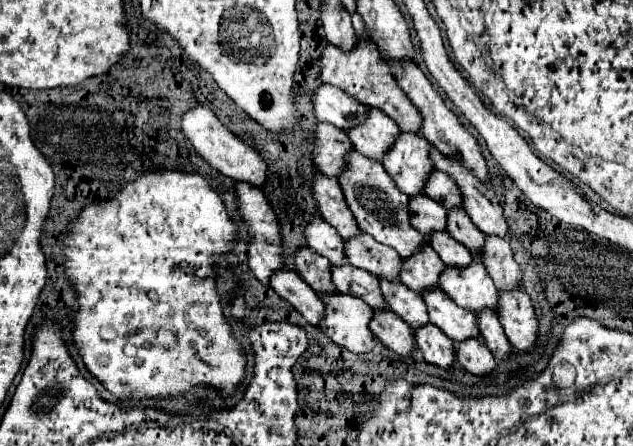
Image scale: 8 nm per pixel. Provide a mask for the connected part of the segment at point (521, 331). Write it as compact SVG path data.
M516 289L514 293L500 291L498 319L514 349L518 349L522 353L534 351L538 333L540 333L538 319L534 315L530 297L522 289Z

